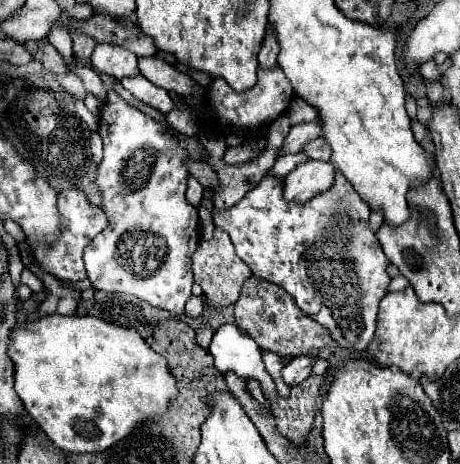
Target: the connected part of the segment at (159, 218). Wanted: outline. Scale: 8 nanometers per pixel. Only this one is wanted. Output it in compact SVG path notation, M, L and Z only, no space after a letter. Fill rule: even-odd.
M115 91L107 95L101 109L98 133L103 141L105 157L97 169L95 185L101 191L101 209L107 215L107 227L85 247L87 277L95 289L107 293L129 293L157 309L169 311L171 315L183 315L193 285L191 255L199 245L198 209L188 204L185 197L189 175L185 167L185 161L189 159L187 151L161 123L125 103Z

